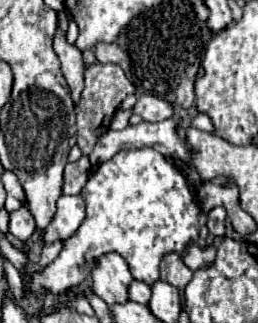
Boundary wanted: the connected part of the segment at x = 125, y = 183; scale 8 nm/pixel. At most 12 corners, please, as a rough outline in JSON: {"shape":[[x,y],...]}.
{"shape":[[142,147],[98,165],[86,219],[30,275],[54,295],[118,253],[136,281],[200,239],[174,159]]}

